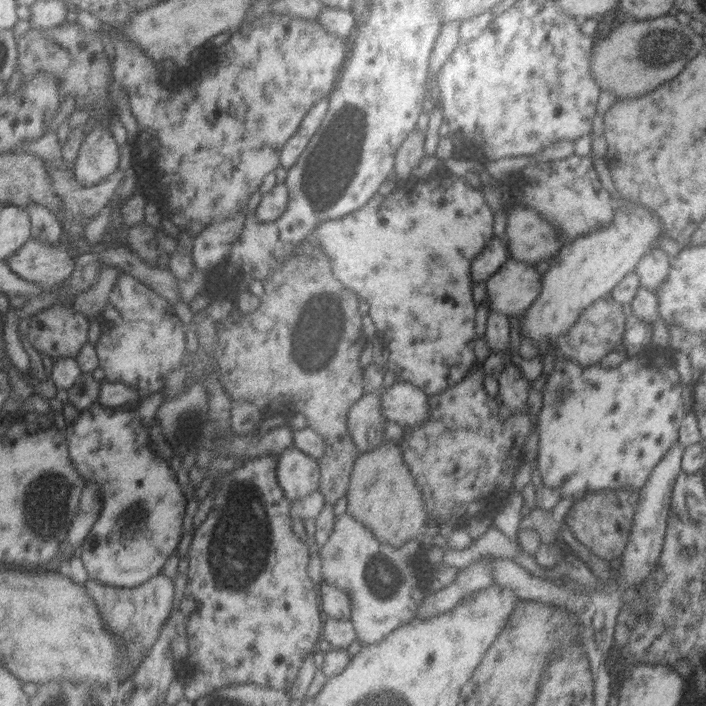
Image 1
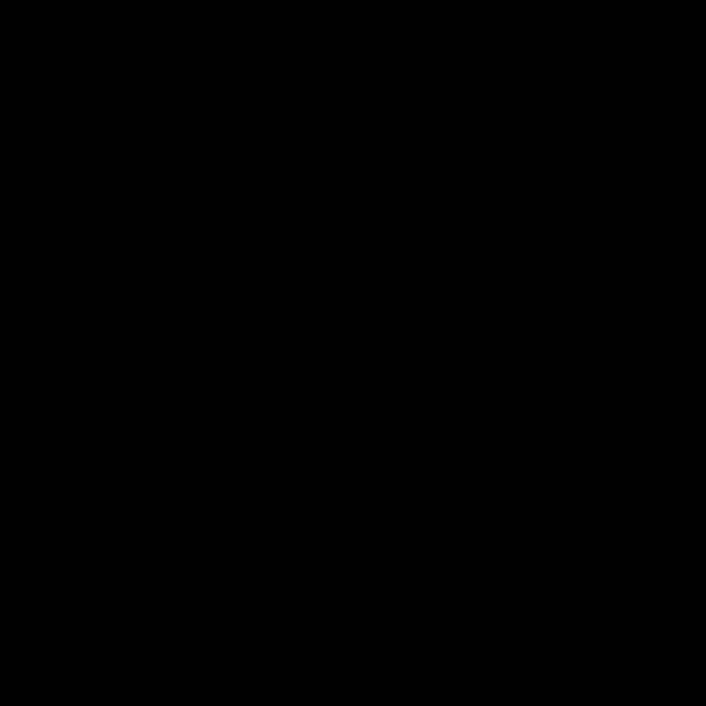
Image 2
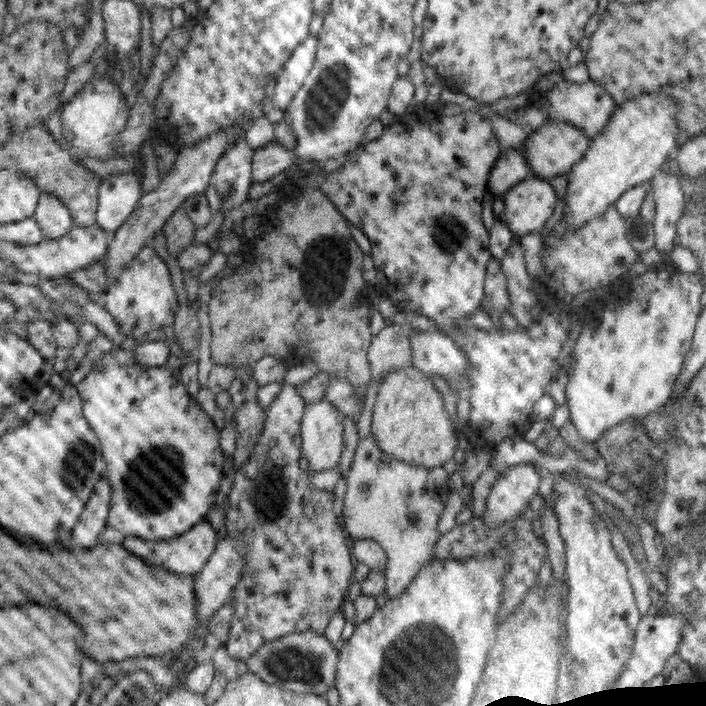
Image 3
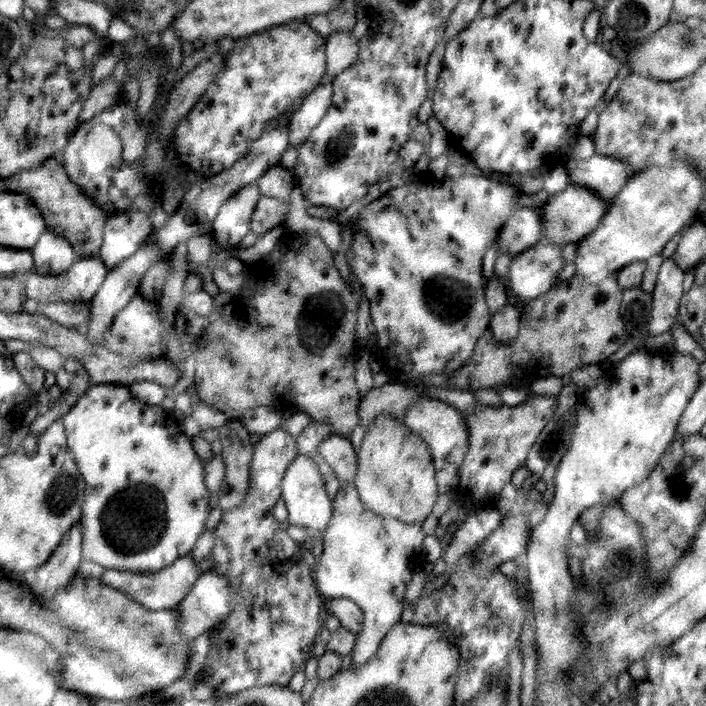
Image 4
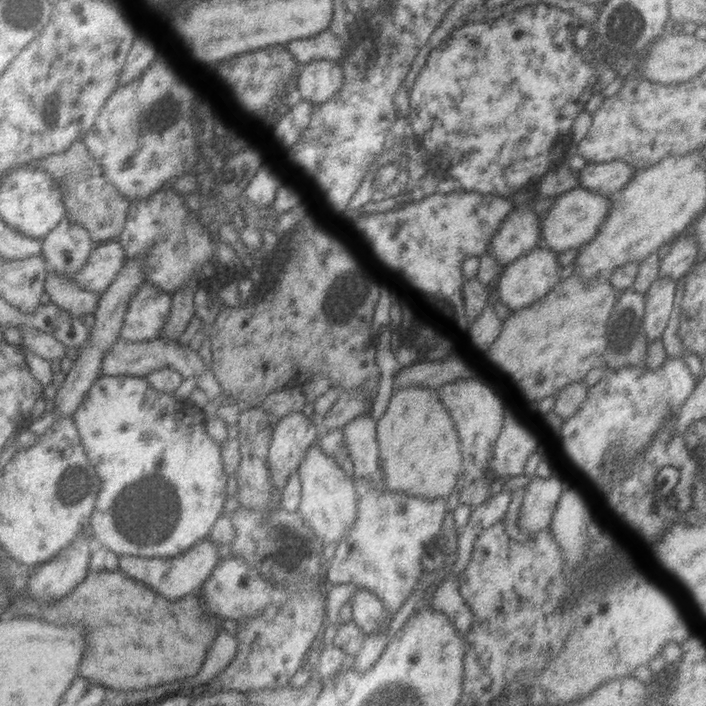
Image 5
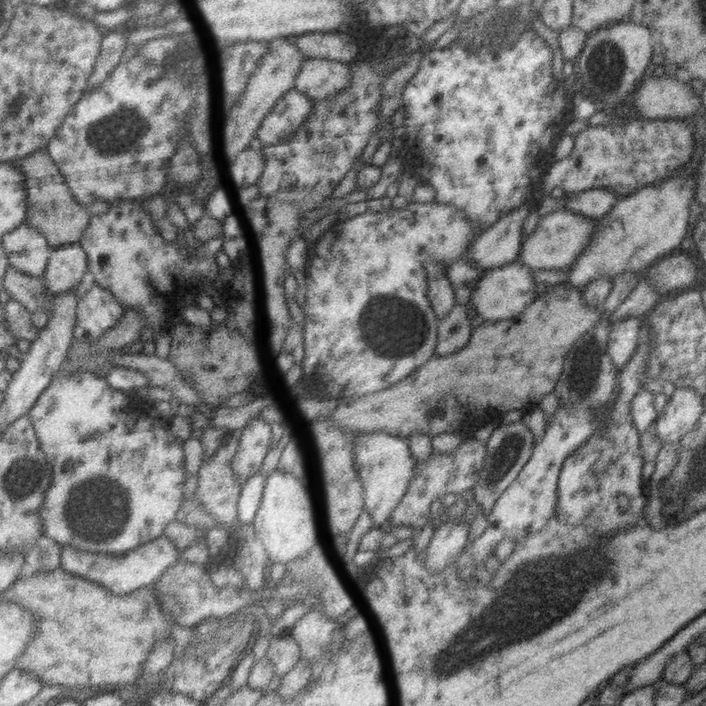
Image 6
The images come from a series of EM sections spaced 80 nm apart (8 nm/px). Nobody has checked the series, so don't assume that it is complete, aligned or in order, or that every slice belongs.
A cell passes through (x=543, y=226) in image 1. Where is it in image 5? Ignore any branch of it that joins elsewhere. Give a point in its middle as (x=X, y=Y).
(x=574, y=219)

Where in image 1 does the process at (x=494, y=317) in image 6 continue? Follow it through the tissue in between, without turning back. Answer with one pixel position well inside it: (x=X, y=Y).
(x=511, y=290)

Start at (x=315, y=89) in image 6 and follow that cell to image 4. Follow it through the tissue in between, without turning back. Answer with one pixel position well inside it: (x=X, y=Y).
(x=343, y=47)

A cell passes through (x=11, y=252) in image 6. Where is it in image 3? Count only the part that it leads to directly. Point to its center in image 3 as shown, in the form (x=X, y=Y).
(x=56, y=219)

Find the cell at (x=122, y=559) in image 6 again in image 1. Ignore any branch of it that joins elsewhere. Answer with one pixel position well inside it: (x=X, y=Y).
(x=135, y=616)

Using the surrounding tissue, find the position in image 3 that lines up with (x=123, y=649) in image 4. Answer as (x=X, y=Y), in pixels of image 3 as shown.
(x=157, y=611)

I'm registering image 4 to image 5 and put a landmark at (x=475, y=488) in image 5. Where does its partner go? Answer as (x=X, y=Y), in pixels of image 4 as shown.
(x=453, y=508)

